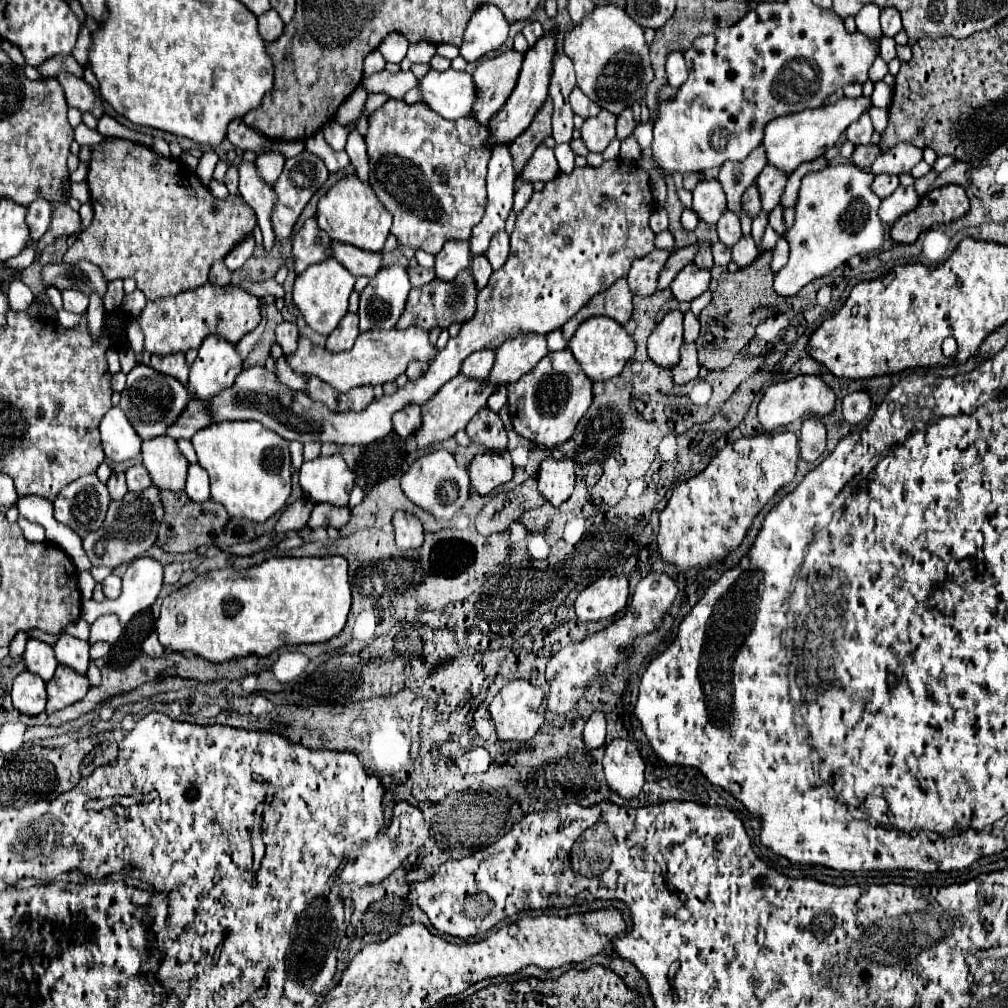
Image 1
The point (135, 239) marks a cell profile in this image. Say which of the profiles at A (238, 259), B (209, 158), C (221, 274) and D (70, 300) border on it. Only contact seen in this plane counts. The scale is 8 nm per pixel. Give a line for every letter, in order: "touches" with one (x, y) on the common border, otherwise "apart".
A: touches (236, 245)
B: touches (199, 180)
C: touches (211, 266)
D: apart

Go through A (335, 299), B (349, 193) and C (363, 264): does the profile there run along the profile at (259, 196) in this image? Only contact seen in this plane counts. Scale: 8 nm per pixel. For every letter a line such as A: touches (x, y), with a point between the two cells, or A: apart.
A: apart
B: apart
C: apart

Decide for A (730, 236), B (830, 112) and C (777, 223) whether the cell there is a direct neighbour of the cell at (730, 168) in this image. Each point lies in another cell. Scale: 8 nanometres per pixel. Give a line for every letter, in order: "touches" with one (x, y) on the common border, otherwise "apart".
A: touches (732, 210)
B: touches (765, 152)
C: apart

